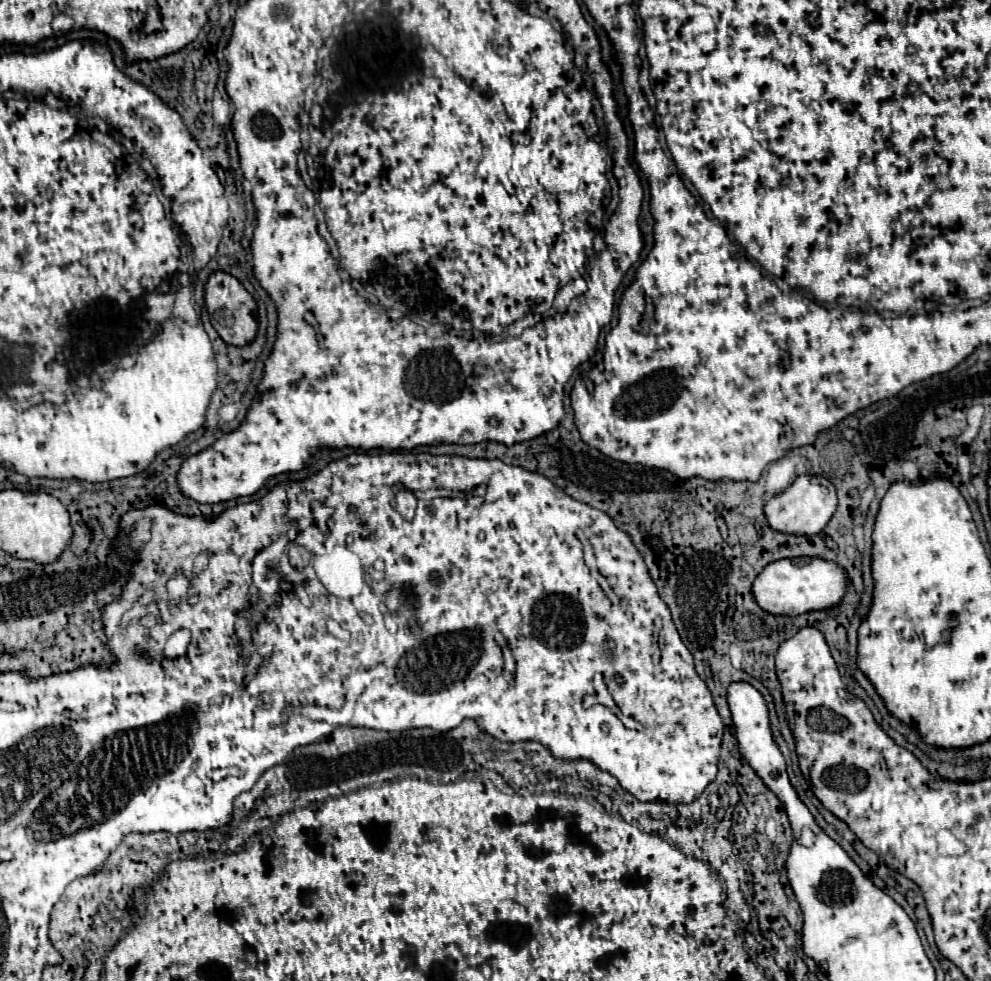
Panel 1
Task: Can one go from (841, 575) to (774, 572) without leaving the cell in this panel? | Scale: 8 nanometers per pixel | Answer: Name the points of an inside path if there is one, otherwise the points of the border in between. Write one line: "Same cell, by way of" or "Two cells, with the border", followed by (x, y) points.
Same cell, by way of (791, 584)

